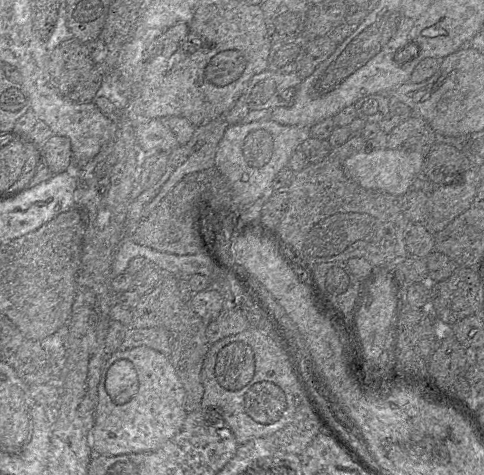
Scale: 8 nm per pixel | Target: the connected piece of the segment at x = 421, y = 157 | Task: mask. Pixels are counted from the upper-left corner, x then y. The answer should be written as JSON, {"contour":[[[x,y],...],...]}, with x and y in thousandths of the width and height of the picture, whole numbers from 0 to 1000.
{"contour":[[[758,312],[713,337],[711,362],[754,398],[783,400],[831,415],[849,398],[855,373],[874,358],[878,331],[880,322],[855,316]]]}

